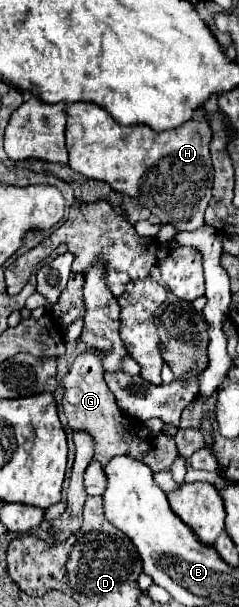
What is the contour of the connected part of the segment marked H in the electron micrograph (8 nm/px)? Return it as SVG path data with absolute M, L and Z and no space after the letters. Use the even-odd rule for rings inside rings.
M77 102L67 106L67 150L69 150L69 166L83 174L85 178L107 182L115 192L137 198L141 206L151 210L163 224L171 224L177 230L197 230L203 226L203 214L213 194L213 166L209 158L209 142L211 128L207 122L189 120L183 126L167 132L153 132L149 126L121 126L117 124L103 108Z

